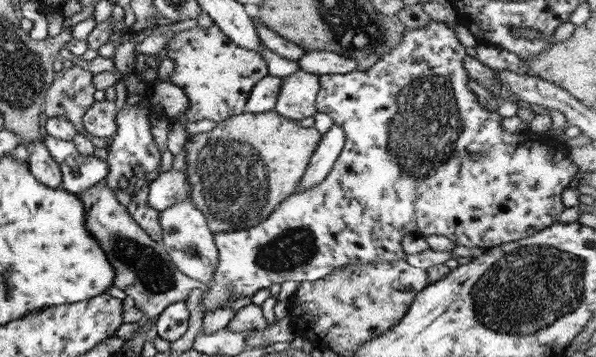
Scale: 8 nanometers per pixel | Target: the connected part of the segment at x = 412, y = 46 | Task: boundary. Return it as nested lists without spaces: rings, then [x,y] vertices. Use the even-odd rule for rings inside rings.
[[[429,20],[423,27],[405,31],[400,42],[383,57],[380,57],[366,71],[352,71],[346,74],[323,74],[318,77],[319,89],[315,96],[315,108],[318,113],[324,113],[331,118],[331,123],[339,126],[344,133],[343,149],[336,157],[326,178],[316,186],[302,192],[292,192],[274,210],[262,220],[257,220],[255,226],[249,229],[222,231],[213,234],[213,241],[217,248],[217,265],[212,274],[211,283],[203,294],[202,304],[204,312],[225,308],[229,302],[238,298],[251,297],[259,288],[269,288],[271,284],[280,284],[286,280],[294,282],[315,281],[325,274],[331,273],[336,267],[347,264],[364,264],[375,262],[392,262],[405,259],[400,239],[408,235],[428,236],[440,235],[451,240],[455,245],[474,248],[474,255],[479,255],[488,247],[498,246],[505,242],[512,242],[527,237],[554,223],[555,217],[562,212],[560,193],[567,188],[567,184],[579,171],[570,160],[566,146],[539,147],[523,142],[522,132],[512,134],[500,129],[502,117],[494,111],[486,111],[480,107],[472,91],[467,85],[467,74],[463,67],[466,56],[464,47],[458,42],[447,22]]]

